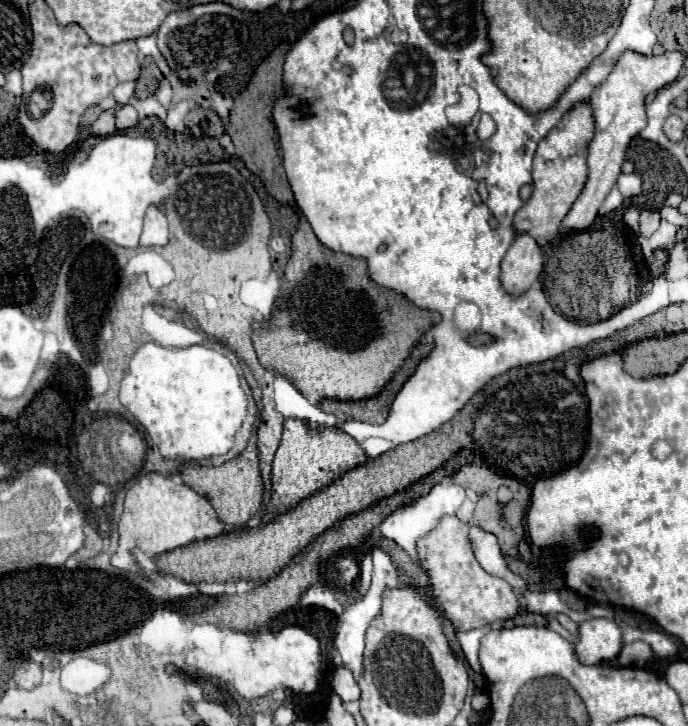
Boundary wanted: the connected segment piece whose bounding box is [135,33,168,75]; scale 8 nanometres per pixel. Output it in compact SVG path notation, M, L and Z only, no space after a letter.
M153 33L152 35L141 37L136 39L136 43L139 49L139 60L142 63L143 58L152 57L154 62L157 64L158 68L164 75L168 75L168 63L160 53L157 44L157 35Z

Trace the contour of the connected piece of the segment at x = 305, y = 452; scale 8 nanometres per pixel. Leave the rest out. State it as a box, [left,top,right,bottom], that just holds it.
[266,419,366,511]

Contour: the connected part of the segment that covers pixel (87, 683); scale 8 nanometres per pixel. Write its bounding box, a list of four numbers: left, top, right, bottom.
[62,657,110,695]

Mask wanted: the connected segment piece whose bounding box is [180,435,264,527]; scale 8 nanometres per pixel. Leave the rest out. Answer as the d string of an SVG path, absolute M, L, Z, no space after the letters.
M256 435L250 437L246 449L234 457L232 461L220 465L220 467L198 467L198 465L184 465L180 469L180 477L186 485L196 489L200 495L208 497L210 505L214 507L218 519L228 527L240 527L250 517L254 517L262 505L262 479L258 469L258 455L256 455Z

